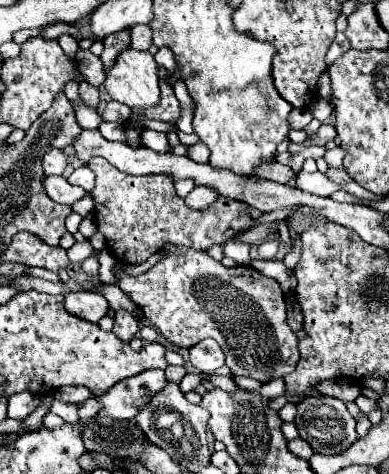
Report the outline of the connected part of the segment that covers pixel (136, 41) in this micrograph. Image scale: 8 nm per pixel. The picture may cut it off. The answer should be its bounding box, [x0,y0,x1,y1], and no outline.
[131,25,151,51]

